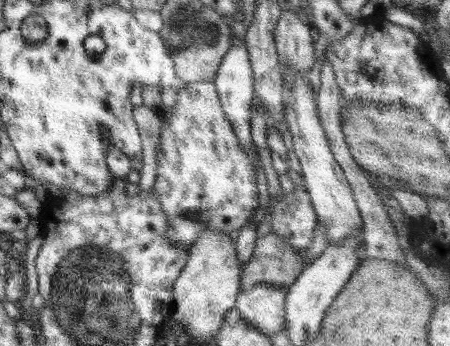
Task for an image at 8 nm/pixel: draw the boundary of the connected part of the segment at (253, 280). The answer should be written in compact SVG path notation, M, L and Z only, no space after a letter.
M271 231L256 239L251 258L242 267L240 289L246 292L262 283L291 287L304 266L297 250Z

